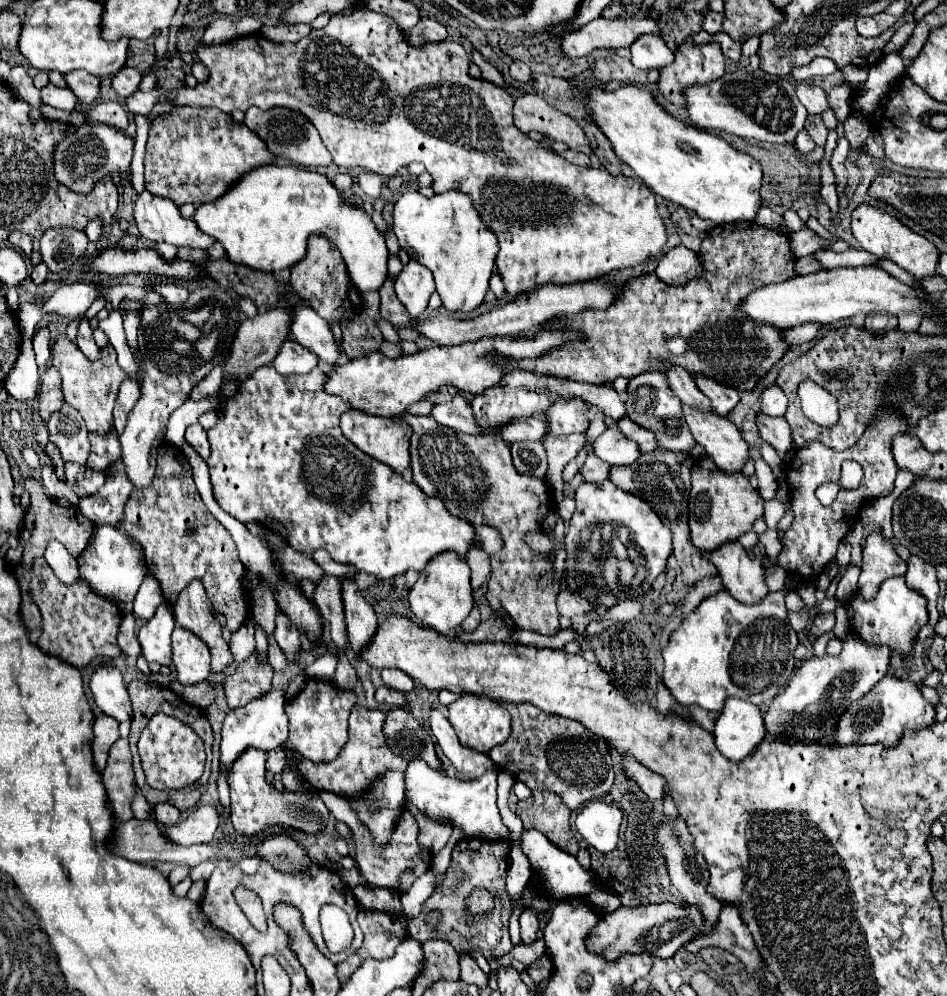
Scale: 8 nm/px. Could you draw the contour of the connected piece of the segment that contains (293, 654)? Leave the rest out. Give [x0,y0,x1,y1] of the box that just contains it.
[275,610,301,660]

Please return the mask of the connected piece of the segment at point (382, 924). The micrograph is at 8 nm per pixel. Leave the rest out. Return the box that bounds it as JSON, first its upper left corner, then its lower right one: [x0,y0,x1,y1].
[337,912,407,980]

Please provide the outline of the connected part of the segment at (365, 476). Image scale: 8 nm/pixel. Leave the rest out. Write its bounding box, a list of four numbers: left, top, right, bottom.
[207,366,479,580]

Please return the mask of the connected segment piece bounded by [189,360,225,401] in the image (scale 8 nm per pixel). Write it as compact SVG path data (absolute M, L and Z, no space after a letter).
M225 360L221 362L221 364L217 365L203 380L197 383L190 392L190 399L194 401L199 401L203 398L215 396L217 391L219 390L222 377L223 377L223 364Z

